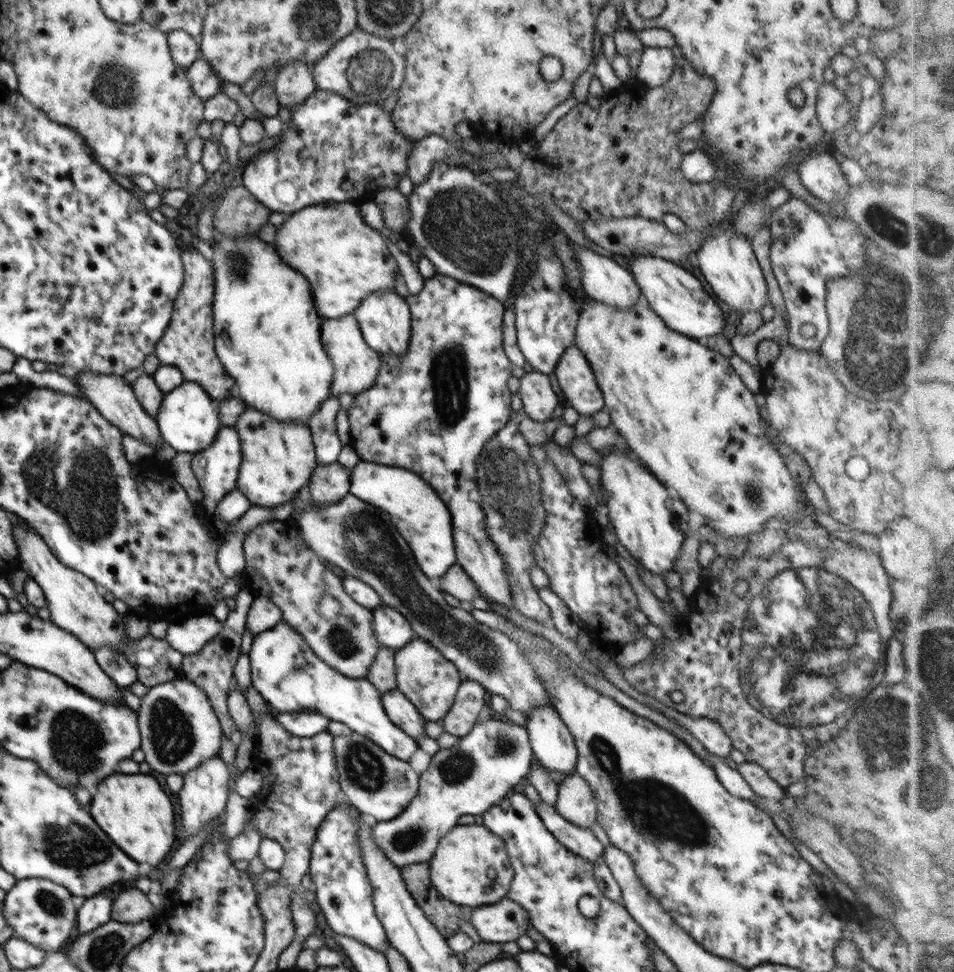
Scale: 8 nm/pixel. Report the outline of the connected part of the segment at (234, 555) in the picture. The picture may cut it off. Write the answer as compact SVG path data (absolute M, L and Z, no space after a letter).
M251 506L238 521L233 521L233 528L225 534L217 550L217 563L220 572L228 579L242 575L246 559L243 542L249 530L266 521L274 521L272 508Z

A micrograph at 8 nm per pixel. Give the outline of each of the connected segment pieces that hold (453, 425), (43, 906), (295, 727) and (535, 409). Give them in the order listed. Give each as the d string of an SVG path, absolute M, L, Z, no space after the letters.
M438 274L425 279L424 289L416 295L408 294L405 301L411 311L413 330L407 352L400 357L393 354L380 356L382 367L374 386L354 395L348 410L351 433L348 447L362 461L405 468L436 488L438 496L444 504L448 504L447 510L454 520L452 528L457 564L471 576L491 610L499 612L497 606L500 605L513 613L517 610L511 599L505 562L485 528L477 476L479 454L486 441L510 420L508 380L512 377L513 365L502 348L504 304L478 288Z
M26 878L16 881L16 884L6 893L4 901L4 916L15 932L14 937L27 940L46 952L60 950L75 934L77 928L77 909L72 901L73 894L47 878Z
M288 712L275 713L276 722L284 727L284 732L298 736L298 738L310 738L327 731L330 720L326 716L320 716L316 712Z
M537 371L526 373L520 378L518 393L521 396L523 411L532 420L549 420L554 408L559 404L549 376Z

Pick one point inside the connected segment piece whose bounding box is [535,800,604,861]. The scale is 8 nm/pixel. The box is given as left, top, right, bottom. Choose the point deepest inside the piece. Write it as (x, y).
(582, 842)

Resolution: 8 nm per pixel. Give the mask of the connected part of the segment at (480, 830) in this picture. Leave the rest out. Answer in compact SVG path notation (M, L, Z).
M476 823L456 825L443 837L428 863L432 884L446 900L474 909L506 898L514 871L504 840Z

